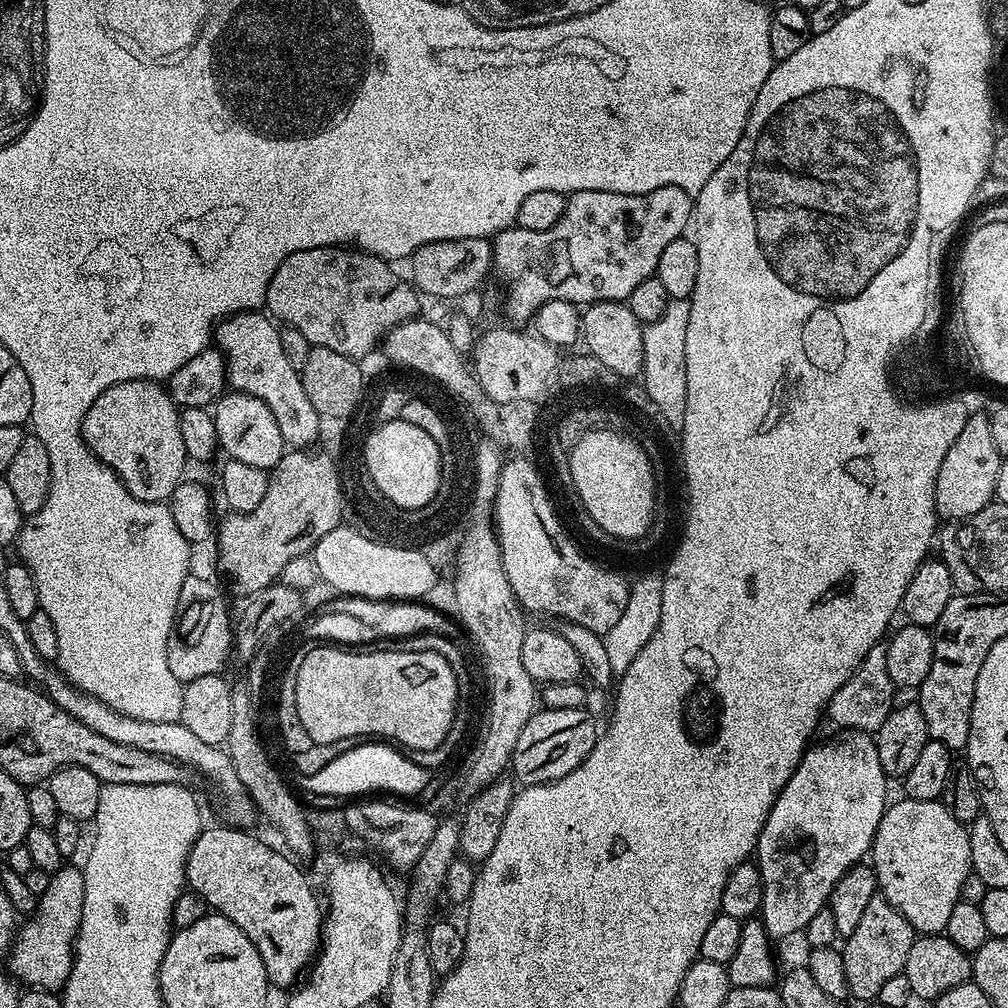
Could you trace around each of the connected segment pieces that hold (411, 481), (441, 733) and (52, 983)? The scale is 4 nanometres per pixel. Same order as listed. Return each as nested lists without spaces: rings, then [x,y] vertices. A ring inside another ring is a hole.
[[[402,419],[386,421],[367,433],[362,453],[370,477],[394,506],[416,509],[435,498],[440,486],[440,452],[426,430]]]
[[[336,646],[332,652],[314,652],[305,661],[302,677],[297,680],[296,705],[313,744],[357,736],[383,738],[408,750],[430,750],[443,742],[451,728],[458,709],[456,696],[456,671],[442,654],[370,652]]]
[[[61,866],[51,873],[52,881],[46,894],[38,897],[38,907],[31,918],[19,925],[8,953],[9,973],[21,985],[32,990],[63,989],[72,969],[74,945],[80,934],[84,873],[79,867]]]

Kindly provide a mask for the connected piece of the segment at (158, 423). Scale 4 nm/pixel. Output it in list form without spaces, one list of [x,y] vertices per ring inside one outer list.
[[[131,380],[118,382],[118,386],[110,386],[86,410],[86,418],[82,422],[82,438],[86,446],[103,464],[114,470],[117,478],[142,502],[155,504],[167,501],[174,490],[185,479],[184,464],[186,457],[182,446],[182,430],[180,429],[180,408],[170,398],[167,387],[154,380]]]

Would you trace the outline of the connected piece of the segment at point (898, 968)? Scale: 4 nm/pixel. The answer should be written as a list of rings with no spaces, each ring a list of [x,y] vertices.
[[[877,894],[870,898],[862,919],[858,922],[858,930],[843,941],[842,951],[846,966],[846,982],[851,999],[872,1000],[879,997],[882,985],[889,978],[901,975],[906,966],[906,954],[910,954],[910,946],[917,938],[917,932],[886,902],[886,898]]]

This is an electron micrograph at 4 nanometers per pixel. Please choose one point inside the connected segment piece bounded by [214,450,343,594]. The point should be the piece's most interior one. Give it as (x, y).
(254, 547)

